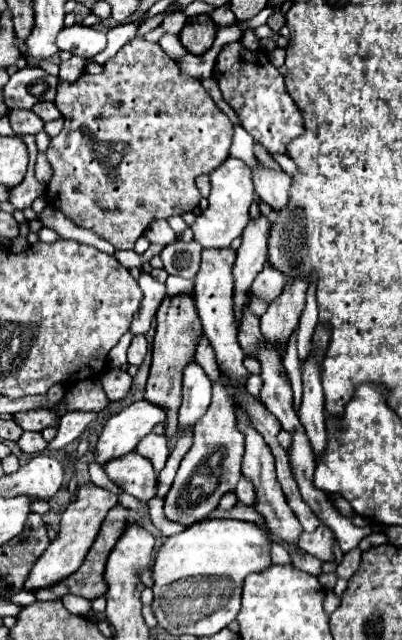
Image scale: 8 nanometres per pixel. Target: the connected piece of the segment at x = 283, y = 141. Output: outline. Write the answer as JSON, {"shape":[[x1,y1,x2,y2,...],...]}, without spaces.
{"shape":[[242,42,226,44,216,58,212,78,218,82,224,100,236,110,240,124,268,154,286,154,288,142,304,132,304,112,288,96,284,76,270,64,266,50,252,52]]}

